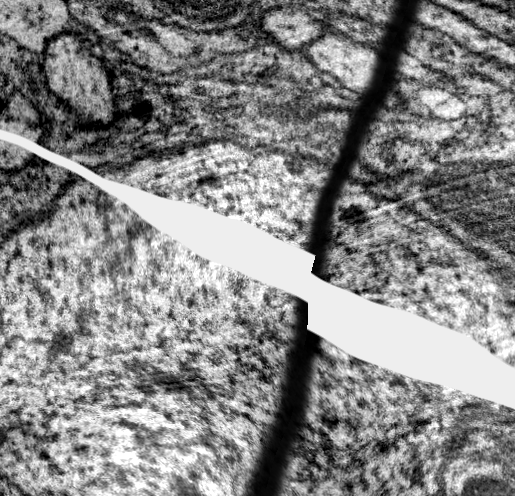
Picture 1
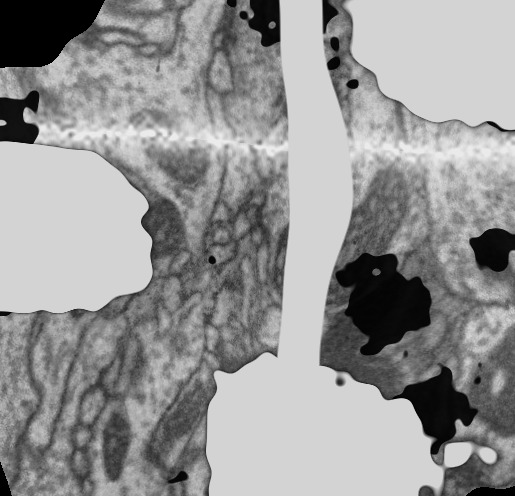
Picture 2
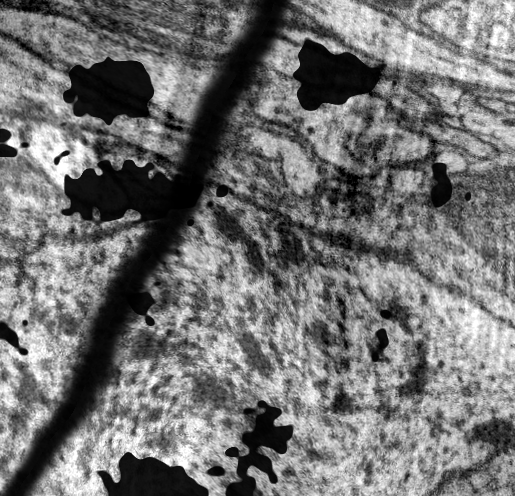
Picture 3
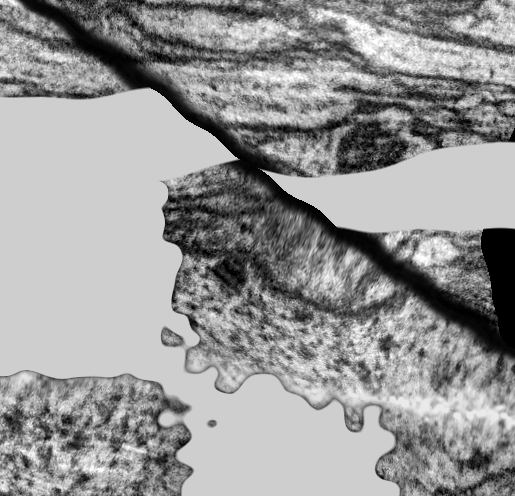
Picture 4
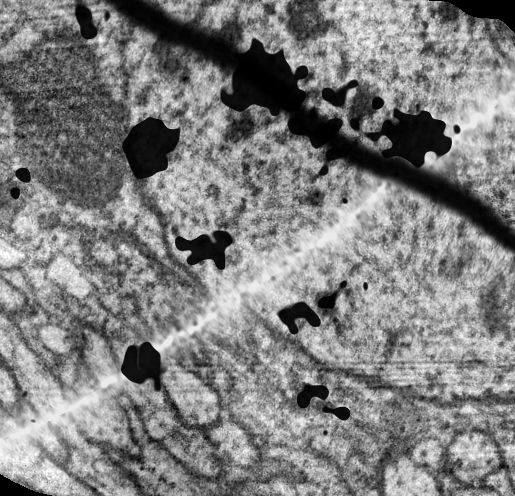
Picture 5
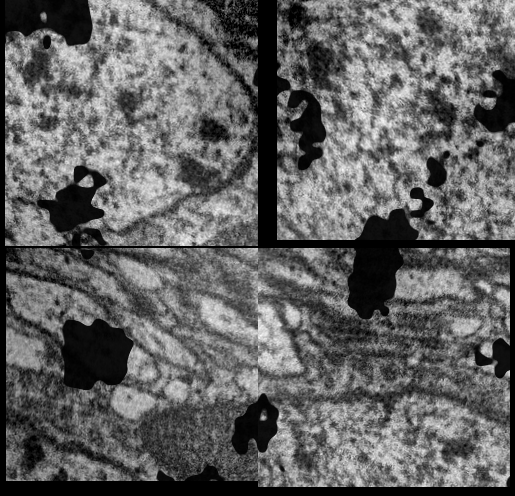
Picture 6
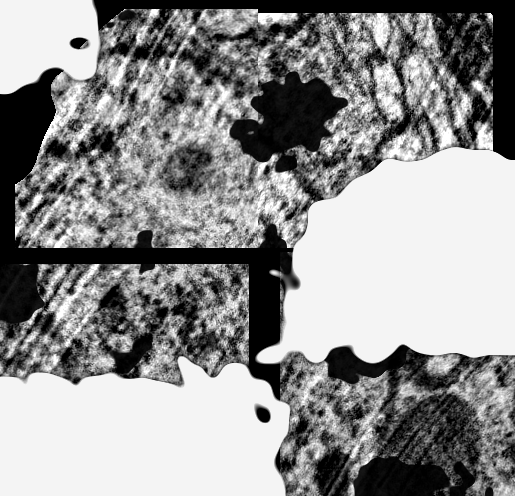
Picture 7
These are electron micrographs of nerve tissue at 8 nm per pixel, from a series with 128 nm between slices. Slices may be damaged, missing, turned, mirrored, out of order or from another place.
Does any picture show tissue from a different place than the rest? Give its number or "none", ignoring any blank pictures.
2

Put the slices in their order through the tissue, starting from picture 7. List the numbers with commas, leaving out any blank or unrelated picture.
7, 5, 1, 6, 3, 4

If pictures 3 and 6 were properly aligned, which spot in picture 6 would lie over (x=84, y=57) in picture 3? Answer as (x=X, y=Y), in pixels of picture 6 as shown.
(x=316, y=267)

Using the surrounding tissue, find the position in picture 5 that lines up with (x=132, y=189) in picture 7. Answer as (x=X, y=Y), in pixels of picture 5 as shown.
(x=493, y=294)

